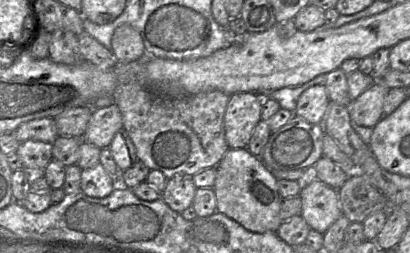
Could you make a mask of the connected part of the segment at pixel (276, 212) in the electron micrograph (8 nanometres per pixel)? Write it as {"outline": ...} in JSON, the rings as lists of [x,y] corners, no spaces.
{"outline":[[[247,147],[229,149],[216,166],[213,185],[216,211],[256,233],[276,232],[283,220],[280,207],[283,198],[279,194],[277,179],[259,157],[252,155]]]}

